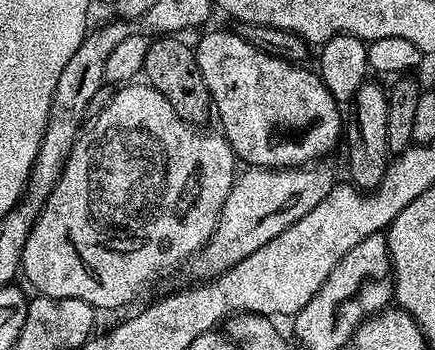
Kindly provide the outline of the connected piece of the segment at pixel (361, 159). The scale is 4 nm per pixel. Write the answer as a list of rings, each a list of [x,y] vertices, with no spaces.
[[[366,80],[355,92],[347,110],[347,121],[343,126],[343,150],[349,153],[348,181],[362,192],[372,192],[383,180],[385,169],[391,161],[387,144],[387,112],[389,95],[386,87],[373,80]]]

